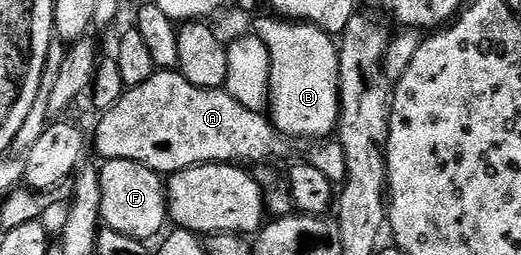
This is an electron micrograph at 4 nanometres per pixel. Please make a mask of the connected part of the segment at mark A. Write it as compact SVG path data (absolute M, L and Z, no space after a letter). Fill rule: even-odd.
M159 69L152 77L138 87L128 88L124 95L121 96L118 103L101 116L101 121L95 131L95 149L101 155L102 160L107 159L123 159L131 160L136 163L143 164L149 167L152 171L156 171L160 175L170 175L177 171L185 171L187 168L200 166L203 163L244 163L249 161L252 165L261 165L283 156L287 151L288 143L286 138L273 126L272 120L266 114L260 111L247 109L246 106L240 105L239 101L231 97L231 95L224 88L217 88L215 90L199 89L198 86L191 85L179 71L173 69Z

